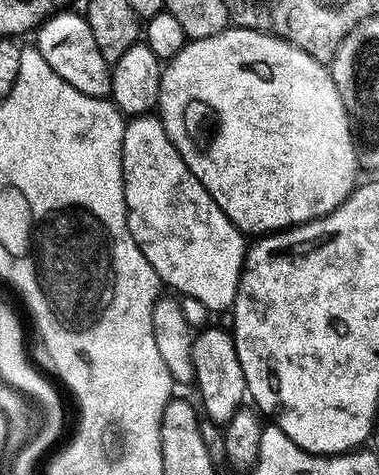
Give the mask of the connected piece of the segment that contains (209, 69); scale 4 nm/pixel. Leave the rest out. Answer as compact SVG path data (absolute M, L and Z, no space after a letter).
M231 27L220 35L212 35L212 39L187 40L186 46L171 61L165 62L160 79L160 95L156 113L164 123L164 131L168 131L168 139L172 139L184 163L188 163L192 175L196 175L196 179L204 183L216 207L220 207L220 211L224 211L224 215L228 215L230 222L244 235L277 233L280 229L291 229L293 225L302 225L305 221L331 213L333 209L340 207L340 203L349 199L359 180L357 177L358 173L360 174L360 166L354 135L350 131L351 120L340 99L340 91L336 91L336 83L332 83L329 68L312 55L300 51L300 47L275 37L269 31L258 33L254 29Z

